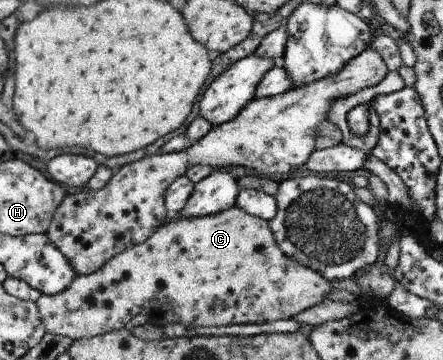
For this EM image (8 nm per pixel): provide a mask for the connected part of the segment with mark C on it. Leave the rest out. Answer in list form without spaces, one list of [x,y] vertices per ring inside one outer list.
[[[235,205],[226,211],[221,211],[214,215],[205,215],[204,217],[175,216],[171,218],[162,227],[159,227],[159,230],[155,231],[144,243],[123,251],[123,254],[115,255],[114,258],[109,259],[101,269],[94,273],[76,276],[73,281],[71,281],[71,285],[62,293],[51,295],[42,294],[41,297],[39,297],[37,305],[38,312],[46,327],[46,333],[66,336],[75,341],[82,338],[91,339],[125,328],[125,325],[139,314],[147,316],[149,323],[155,326],[162,326],[165,321],[169,321],[169,323],[185,323],[185,325],[193,325],[194,327],[208,327],[289,320],[290,318],[295,318],[295,315],[298,315],[301,311],[305,311],[305,309],[309,309],[309,307],[313,307],[313,305],[319,305],[319,303],[327,300],[327,296],[332,290],[329,280],[319,275],[317,271],[311,270],[309,267],[304,267],[301,263],[296,263],[279,248],[278,241],[275,240],[274,231],[270,228],[269,221],[261,219],[261,217],[256,217],[255,215],[250,215]]]

